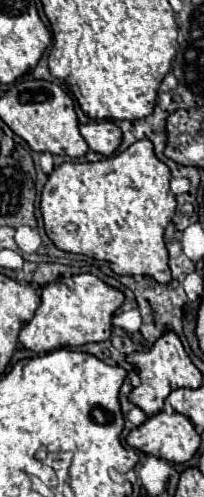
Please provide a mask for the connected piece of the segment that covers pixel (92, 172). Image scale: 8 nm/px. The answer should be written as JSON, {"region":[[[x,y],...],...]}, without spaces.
{"region":[[[135,141],[123,153],[97,163],[61,163],[41,193],[45,233],[57,249],[105,261],[117,275],[147,275],[169,283],[163,241],[163,231],[175,215],[169,181],[171,169],[155,157],[151,141]]]}

